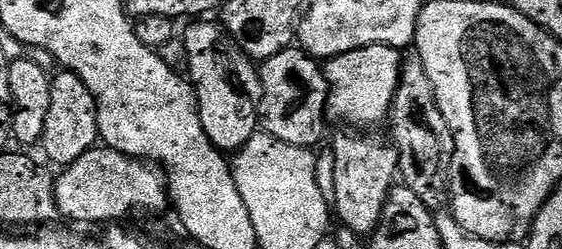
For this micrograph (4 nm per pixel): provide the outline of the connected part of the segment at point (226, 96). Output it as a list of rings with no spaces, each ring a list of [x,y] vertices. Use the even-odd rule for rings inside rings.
[[[199,19],[191,23],[184,33],[182,30],[181,39],[187,52],[186,72],[195,86],[205,135],[209,135],[220,151],[242,149],[261,125],[259,104],[263,101],[263,88],[256,62],[239,48],[222,24],[215,22],[214,25],[211,19]]]

